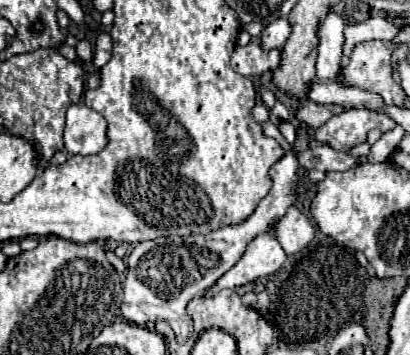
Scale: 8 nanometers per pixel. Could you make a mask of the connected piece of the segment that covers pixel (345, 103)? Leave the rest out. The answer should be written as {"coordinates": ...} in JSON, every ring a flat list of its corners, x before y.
{"coordinates":[[313,83,309,89,309,99,315,103,335,103,341,107,365,107,365,109,381,109,383,101,379,95,357,89,357,87,347,87,341,83]]}

